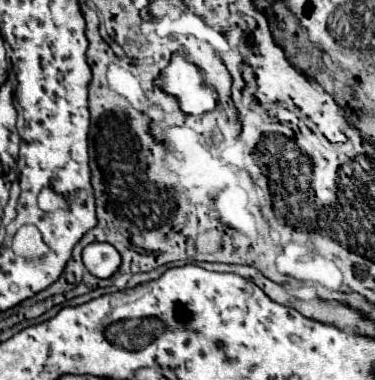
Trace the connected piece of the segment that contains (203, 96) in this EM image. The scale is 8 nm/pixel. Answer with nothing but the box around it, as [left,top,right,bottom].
[155,54,217,114]

